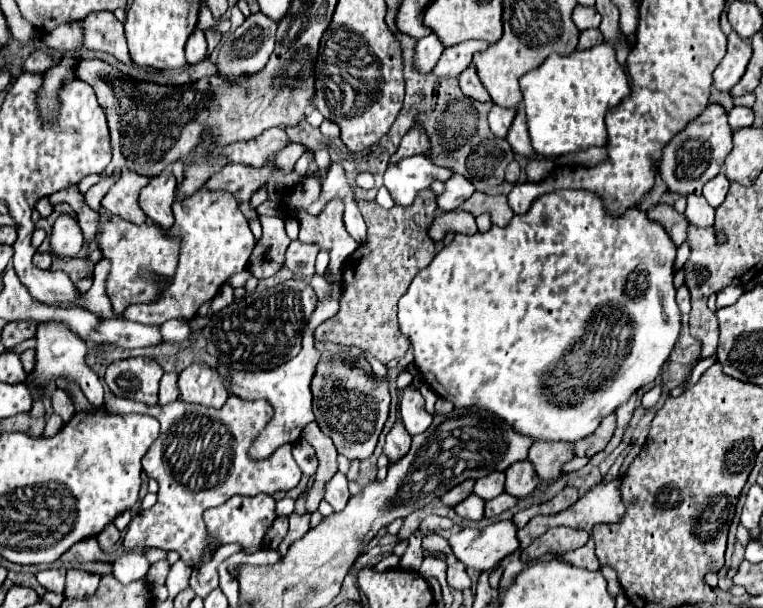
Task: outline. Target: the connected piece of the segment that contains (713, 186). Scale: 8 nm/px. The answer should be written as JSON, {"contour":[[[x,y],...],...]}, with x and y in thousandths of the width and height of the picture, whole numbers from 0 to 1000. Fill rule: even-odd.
{"contour":[[[945,281],[940,291],[934,291],[932,298],[924,301],[921,324],[927,327],[927,334],[929,334],[932,340],[942,340],[942,337],[950,331],[953,314],[955,314],[955,294],[953,294],[950,285]]]}

